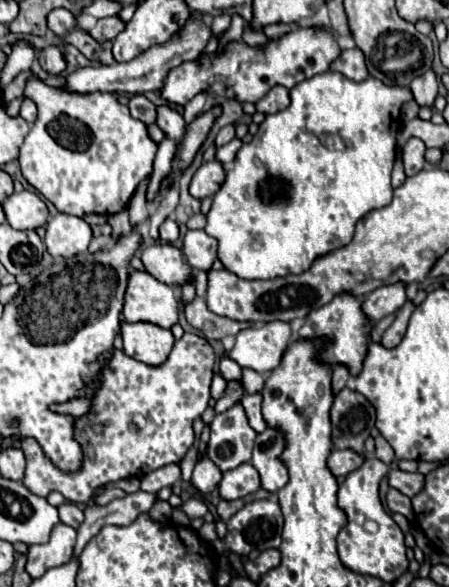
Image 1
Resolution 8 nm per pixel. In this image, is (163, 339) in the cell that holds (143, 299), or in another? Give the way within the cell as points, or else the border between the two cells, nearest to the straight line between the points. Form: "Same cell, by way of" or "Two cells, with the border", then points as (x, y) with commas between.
Two cells, with the border (122, 319), (129, 321), (130, 323), (137, 323), (138, 321), (147, 321), (149, 322), (149, 324), (156, 324), (164, 329), (171, 329)

